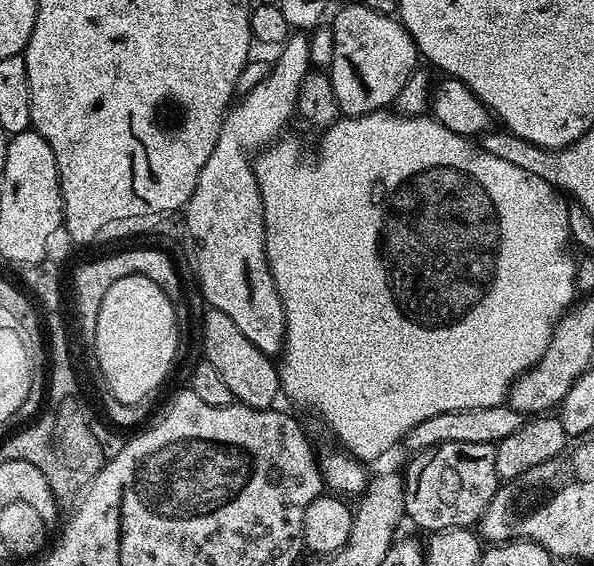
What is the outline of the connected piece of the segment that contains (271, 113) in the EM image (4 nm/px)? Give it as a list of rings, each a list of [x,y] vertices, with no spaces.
[[[292,34],[278,49],[279,57],[261,83],[246,89],[232,103],[223,118],[221,134],[217,138],[217,146],[213,146],[213,154],[201,169],[201,178],[197,178],[197,186],[185,205],[185,232],[191,235],[195,243],[195,276],[199,279],[199,292],[208,301],[210,307],[221,310],[233,318],[233,322],[257,350],[267,356],[278,357],[283,350],[283,339],[287,333],[285,326],[285,310],[281,298],[277,294],[277,286],[273,282],[273,274],[269,270],[267,251],[265,250],[265,225],[263,225],[263,203],[261,190],[255,177],[255,166],[252,153],[247,153],[250,144],[267,146],[280,139],[283,127],[290,116],[294,117],[299,103],[299,91],[307,72],[312,71],[311,44],[306,35]]]

